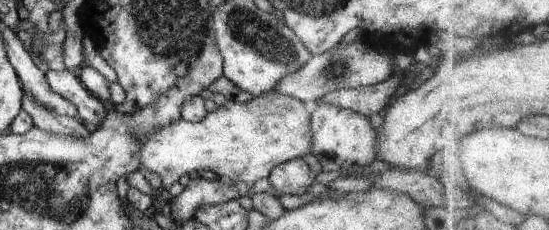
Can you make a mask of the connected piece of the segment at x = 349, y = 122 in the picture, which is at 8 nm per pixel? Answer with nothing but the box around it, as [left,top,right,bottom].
[306,102,376,171]

